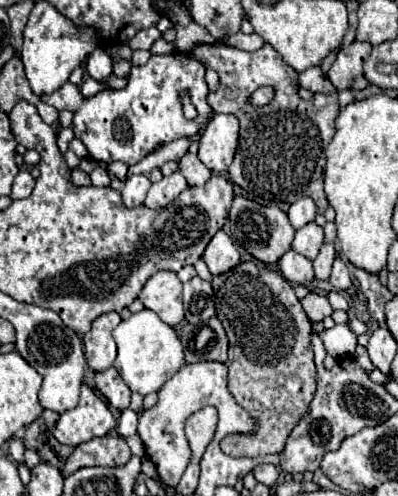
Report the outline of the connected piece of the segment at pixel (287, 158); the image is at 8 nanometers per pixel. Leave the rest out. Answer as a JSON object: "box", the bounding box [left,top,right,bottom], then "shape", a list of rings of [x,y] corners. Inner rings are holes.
{"box":[191,44,341,212],"shape":[[[263,44],[257,52],[231,46],[197,46],[191,54],[205,68],[217,70],[221,78],[217,92],[211,92],[207,98],[213,110],[233,114],[241,122],[237,154],[229,166],[231,180],[247,194],[265,200],[293,204],[309,196],[315,200],[317,210],[325,212],[329,202],[323,192],[323,148],[335,134],[335,118],[341,108],[337,94],[315,94],[313,100],[303,100],[297,94],[297,72],[283,62],[281,54],[271,44]],[[251,86],[273,86],[273,100],[267,106],[253,108],[247,102]]]}

